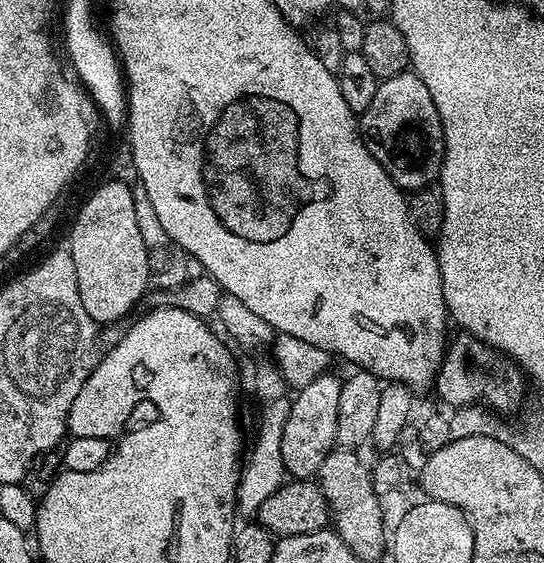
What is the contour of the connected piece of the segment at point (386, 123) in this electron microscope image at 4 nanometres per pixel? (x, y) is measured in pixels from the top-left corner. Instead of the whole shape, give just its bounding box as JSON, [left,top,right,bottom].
[358,70,444,193]

